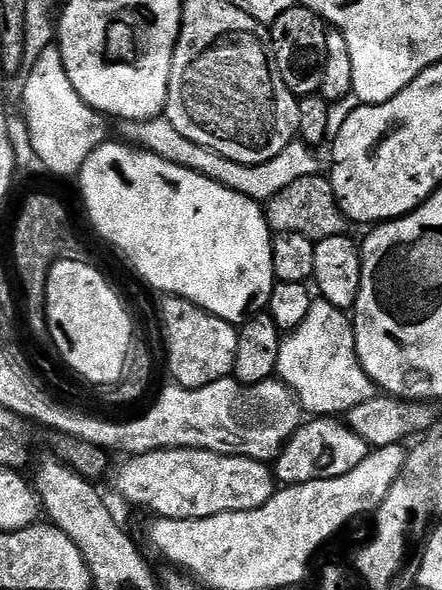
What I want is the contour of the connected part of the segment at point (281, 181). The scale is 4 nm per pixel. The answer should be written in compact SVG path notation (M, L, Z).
M165 115L155 116L153 120L127 120L121 127L121 139L125 143L156 154L168 162L184 166L202 176L212 178L226 188L236 188L240 194L259 202L268 202L276 194L280 194L280 190L292 186L292 182L304 176L317 176L320 172L317 154L302 138L295 138L287 148L280 150L276 158L261 160L259 164L241 164L225 151L217 152L216 149L194 140L193 135L180 134L180 130L176 130L176 126L172 126L172 122L167 120Z

